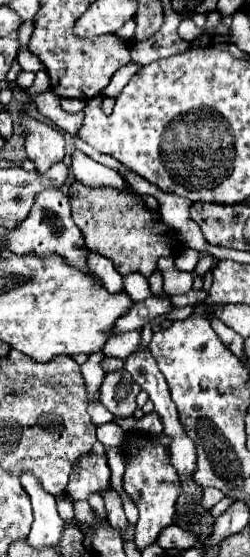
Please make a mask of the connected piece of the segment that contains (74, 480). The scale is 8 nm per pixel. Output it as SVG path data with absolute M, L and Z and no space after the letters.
M97 441L89 453L81 455L69 475L67 495L77 499L87 499L91 493L103 493L109 487L109 465L105 457L105 447Z

